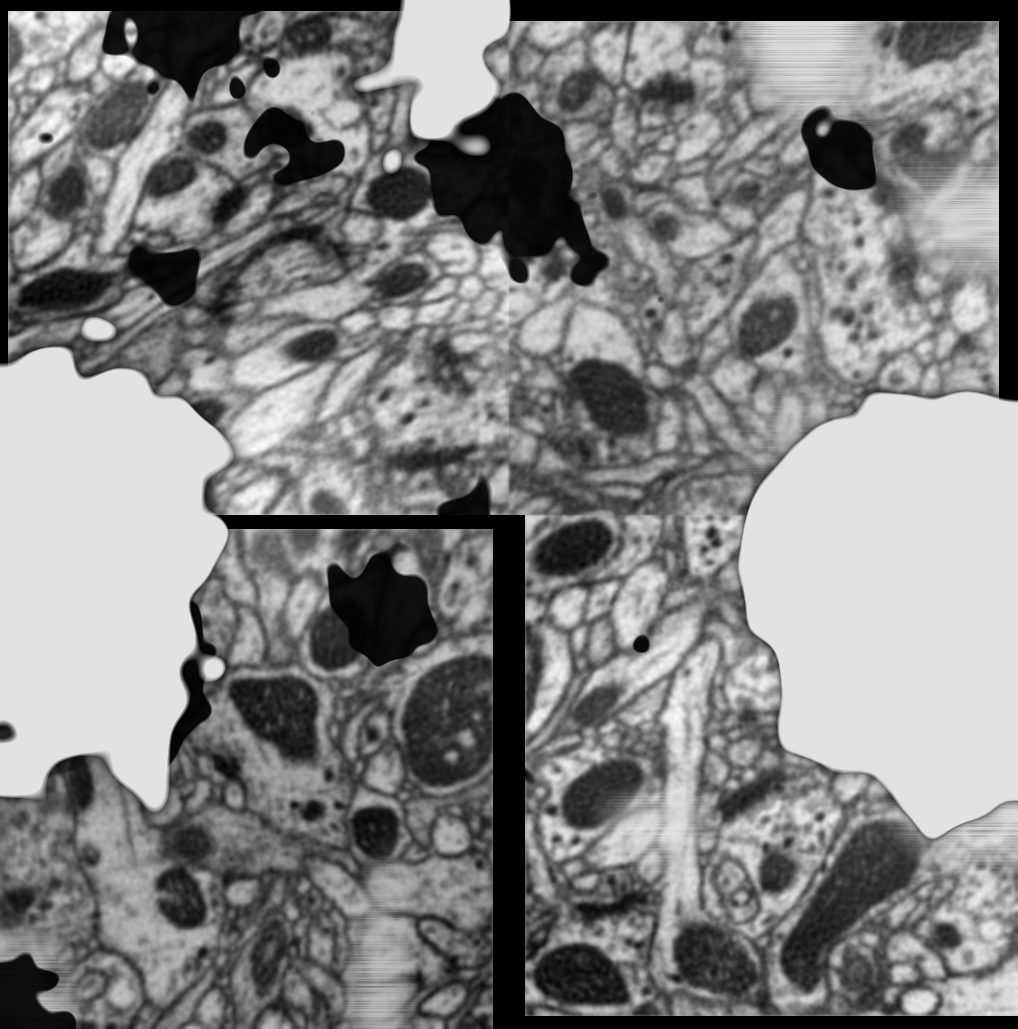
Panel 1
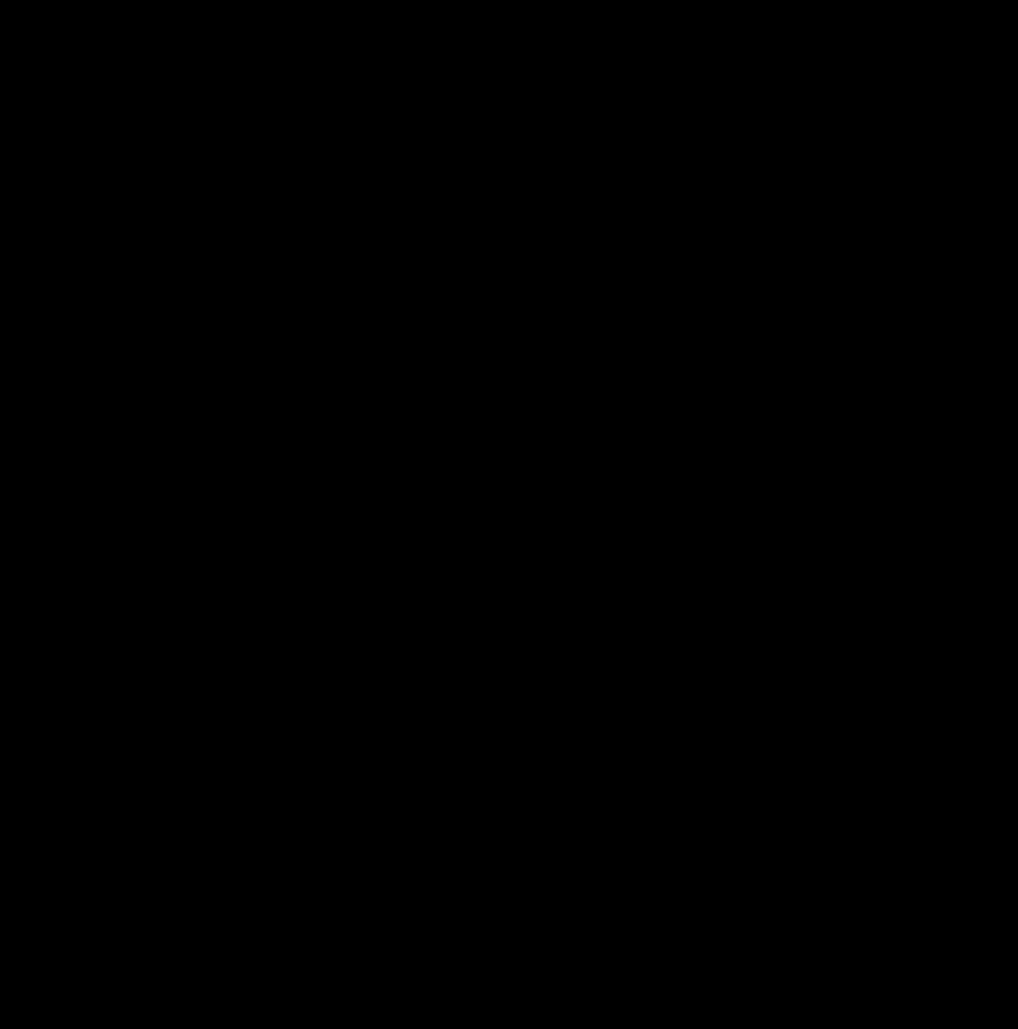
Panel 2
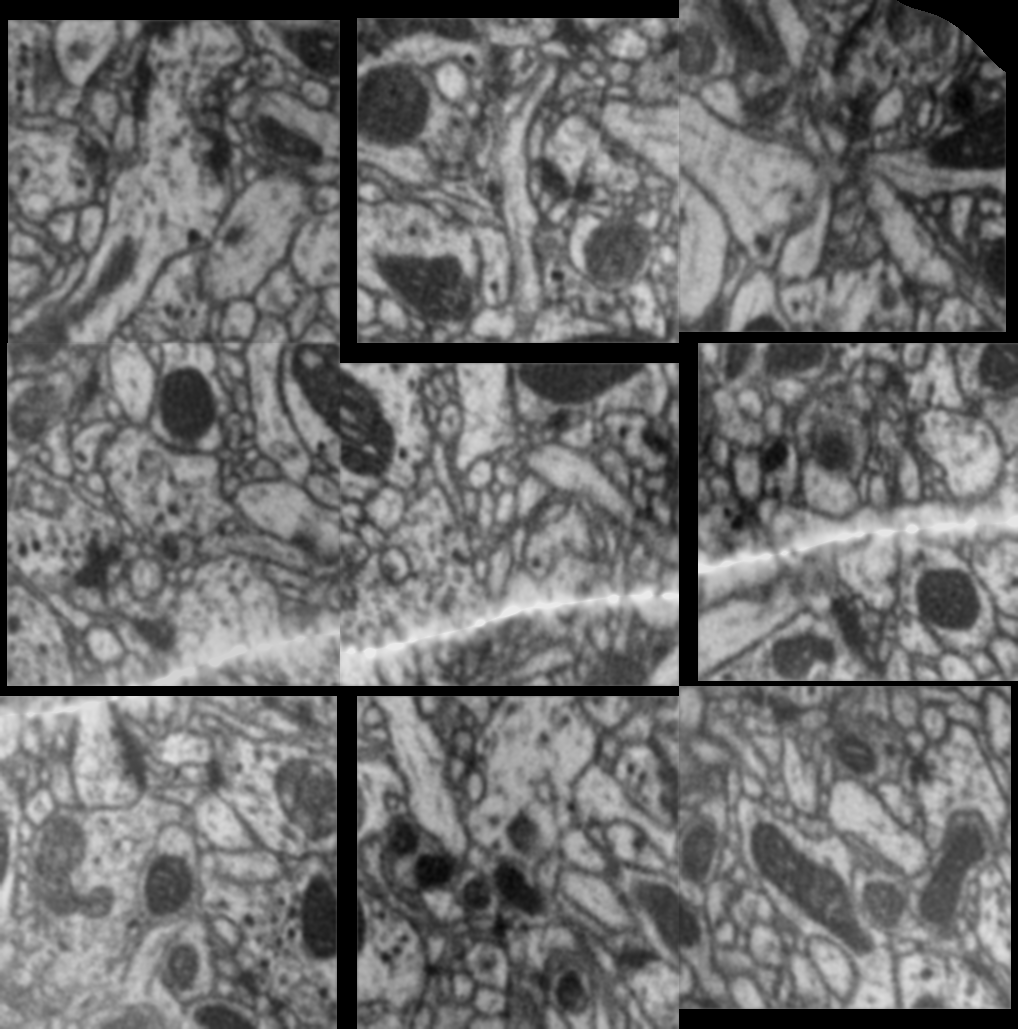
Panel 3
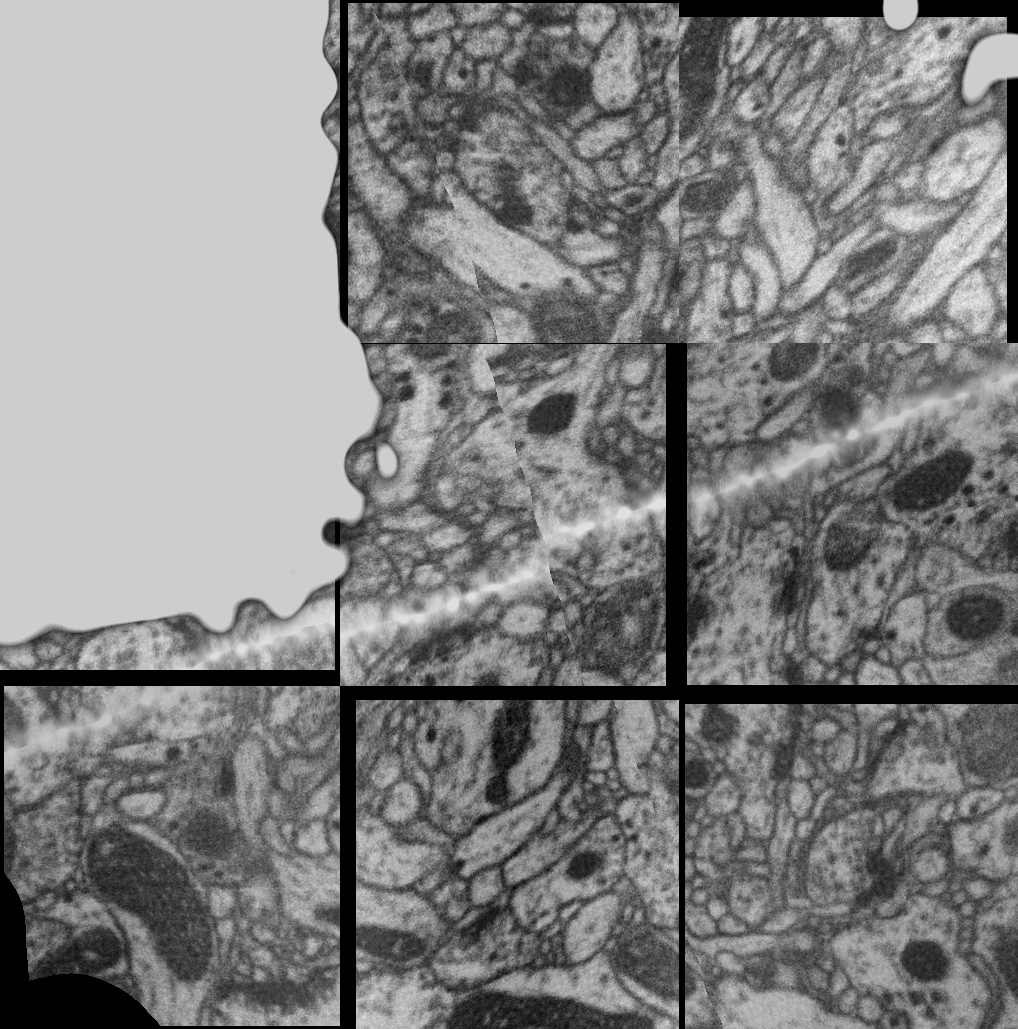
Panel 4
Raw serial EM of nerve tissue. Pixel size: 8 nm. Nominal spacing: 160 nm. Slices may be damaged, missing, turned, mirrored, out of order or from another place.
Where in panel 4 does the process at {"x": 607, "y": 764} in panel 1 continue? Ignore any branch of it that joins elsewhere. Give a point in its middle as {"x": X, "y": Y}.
{"x": 594, "y": 866}

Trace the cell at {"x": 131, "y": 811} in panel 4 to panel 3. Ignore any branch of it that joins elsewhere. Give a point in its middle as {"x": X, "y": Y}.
{"x": 450, "y": 80}

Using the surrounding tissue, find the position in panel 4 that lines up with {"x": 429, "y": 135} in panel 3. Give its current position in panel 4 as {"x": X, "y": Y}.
{"x": 219, "y": 792}

